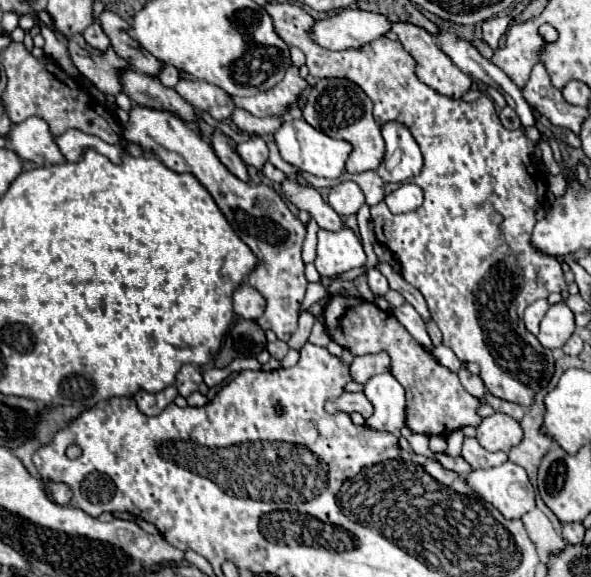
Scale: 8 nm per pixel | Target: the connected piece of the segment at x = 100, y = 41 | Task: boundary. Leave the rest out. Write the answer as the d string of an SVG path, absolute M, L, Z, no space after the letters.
M91 23L91 27L87 27L87 31L83 31L83 37L91 47L97 47L101 51L105 51L109 47L109 39L107 39L107 35L103 35L103 29L99 27L99 23Z

